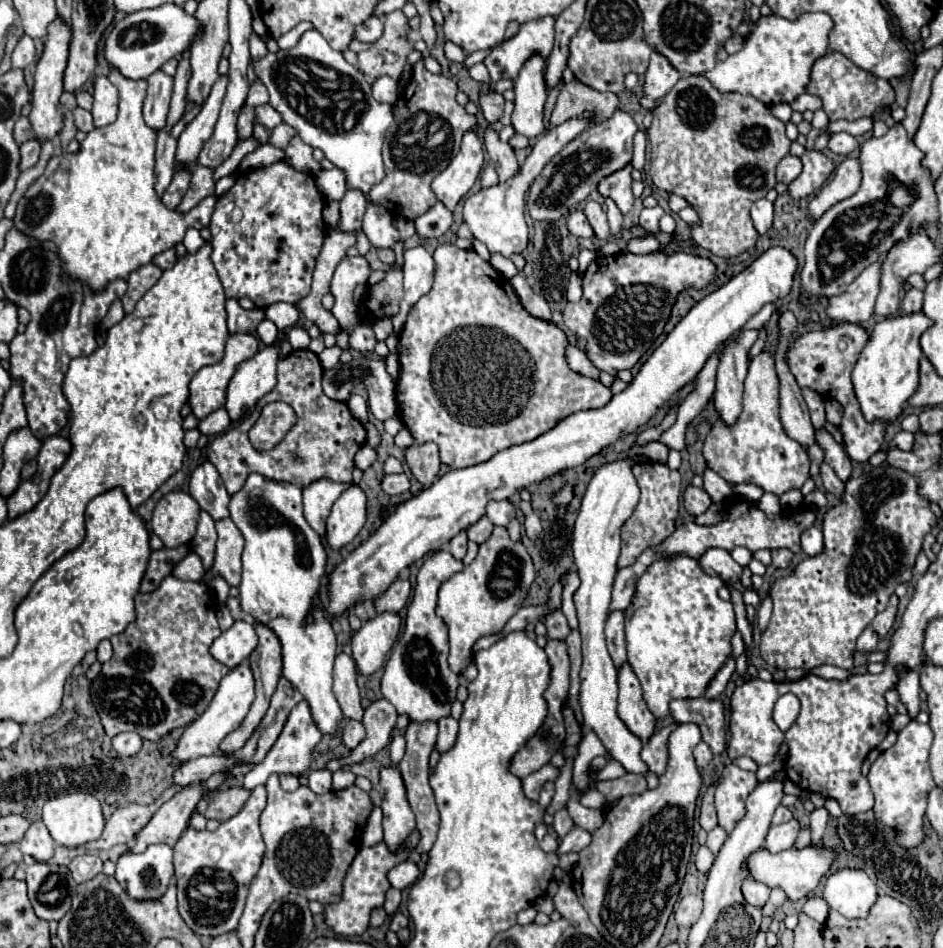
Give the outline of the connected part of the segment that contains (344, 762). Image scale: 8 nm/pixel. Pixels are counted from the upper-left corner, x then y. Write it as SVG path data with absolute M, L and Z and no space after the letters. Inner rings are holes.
M380 699L376 703L372 703L366 711L364 711L364 727L366 727L366 739L350 749L348 755L344 757L334 757L326 763L326 769L330 773L338 771L338 769L344 769L348 765L354 765L354 763L360 763L368 757L374 757L380 749L384 749L388 743L390 743L390 733L394 729L394 723L396 723L396 711L394 707L386 701L386 699Z

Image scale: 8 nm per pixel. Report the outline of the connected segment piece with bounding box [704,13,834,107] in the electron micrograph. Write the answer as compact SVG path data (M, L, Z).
M802 13L798 19L784 19L780 15L760 17L742 51L730 55L726 61L718 61L716 67L704 75L722 93L736 91L752 95L770 107L782 101L792 103L798 95L806 93L814 61L828 53L828 35L832 27L834 23L826 13Z

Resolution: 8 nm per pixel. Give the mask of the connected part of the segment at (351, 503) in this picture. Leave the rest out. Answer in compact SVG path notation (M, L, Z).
M354 483L336 499L332 513L326 521L328 531L328 543L334 549L340 549L348 545L358 531L364 527L366 521L366 495L364 491Z

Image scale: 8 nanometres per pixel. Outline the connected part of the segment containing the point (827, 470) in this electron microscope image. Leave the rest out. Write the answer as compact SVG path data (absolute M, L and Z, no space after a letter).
M822 463L820 465L820 475L822 475L822 481L824 481L824 487L828 493L832 493L836 499L842 499L844 497L844 483L836 477L836 473L832 471L830 465Z

